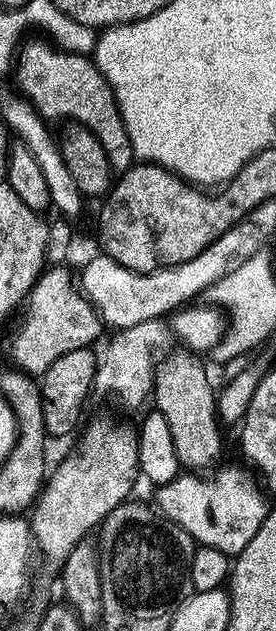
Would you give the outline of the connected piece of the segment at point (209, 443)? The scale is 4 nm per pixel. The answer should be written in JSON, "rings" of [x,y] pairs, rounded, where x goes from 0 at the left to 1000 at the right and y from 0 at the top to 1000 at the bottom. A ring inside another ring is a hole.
{"rings":[[[674,555],[659,558],[583,572],[565,590],[558,639],[562,648],[601,659],[601,672],[616,672],[656,740],[696,748],[732,748],[725,745],[790,731],[812,713],[790,664],[790,628],[736,577],[739,571],[707,559]]]}

